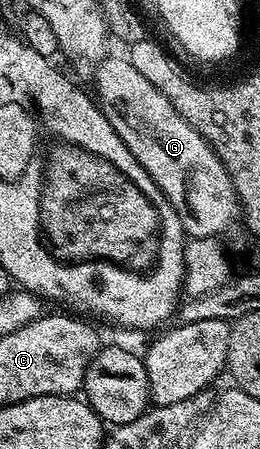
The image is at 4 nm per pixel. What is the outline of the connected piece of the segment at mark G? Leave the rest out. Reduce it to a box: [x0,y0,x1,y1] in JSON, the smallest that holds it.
[95,58,241,239]

